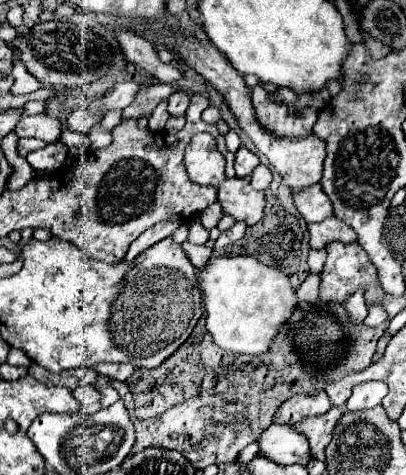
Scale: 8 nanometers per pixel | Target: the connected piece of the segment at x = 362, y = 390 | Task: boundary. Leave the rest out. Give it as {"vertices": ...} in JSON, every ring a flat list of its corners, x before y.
{"vertices":[[367,381,353,389,353,395,345,403,345,407,347,407,347,411,371,409,371,407,381,405,385,395,387,395,387,385,383,381]]}

